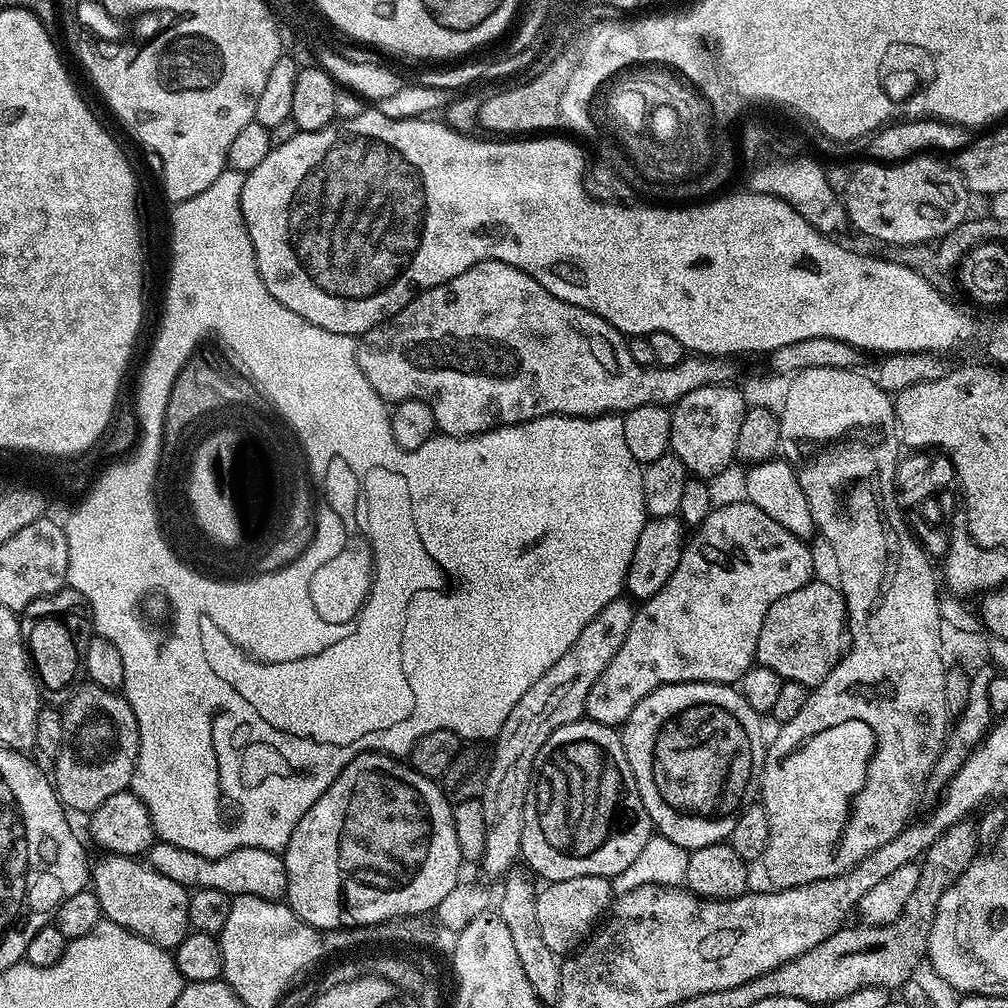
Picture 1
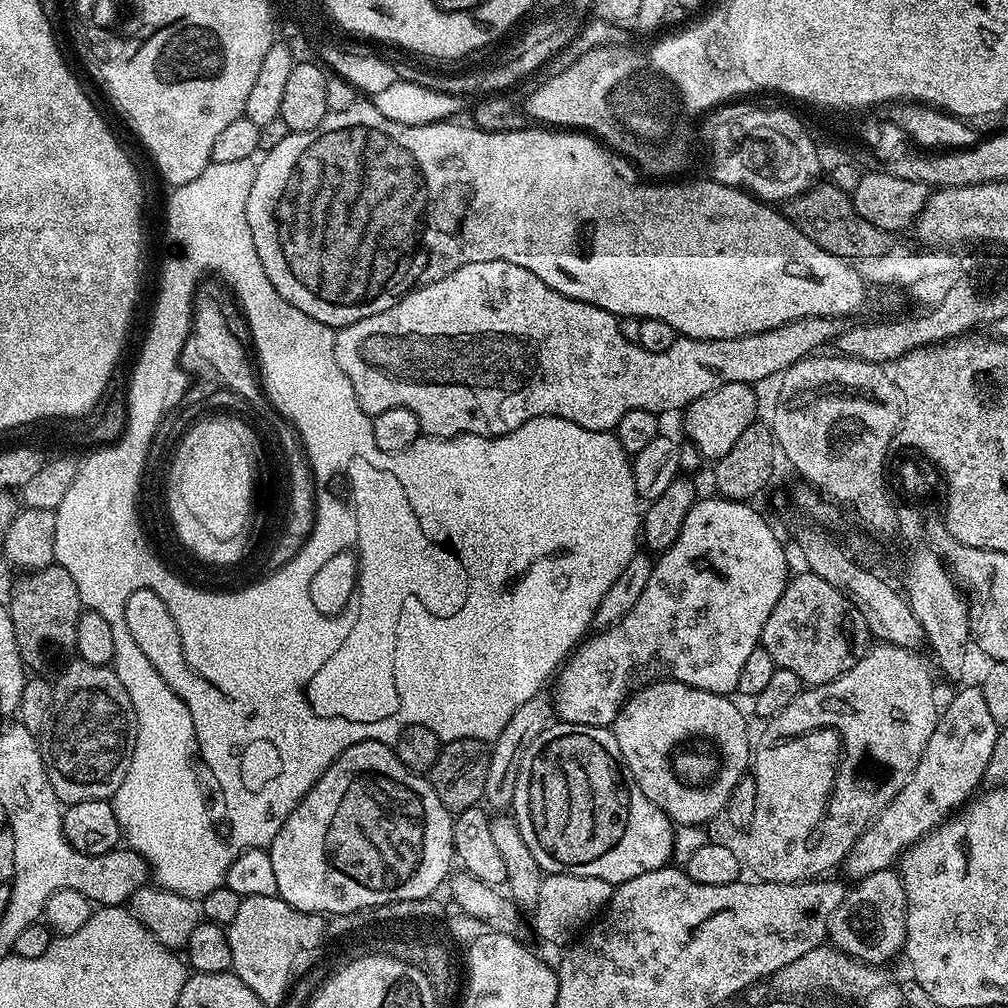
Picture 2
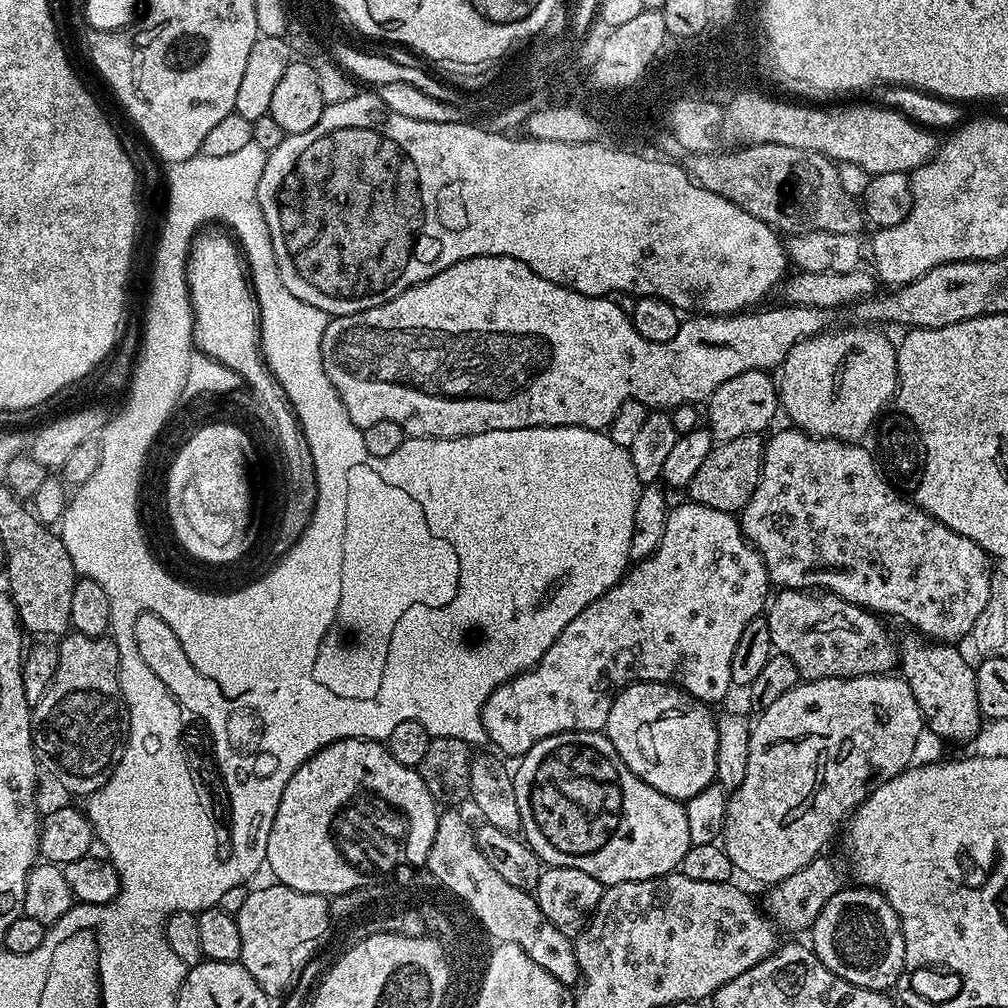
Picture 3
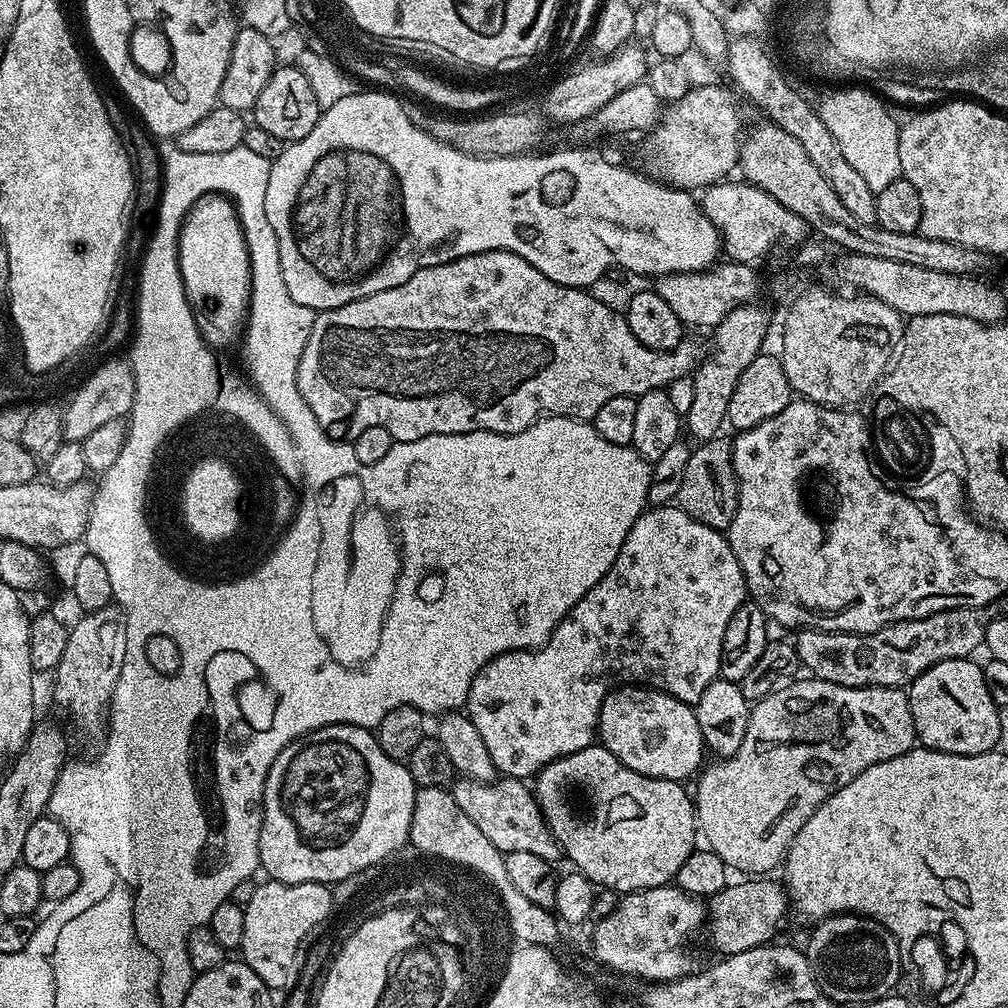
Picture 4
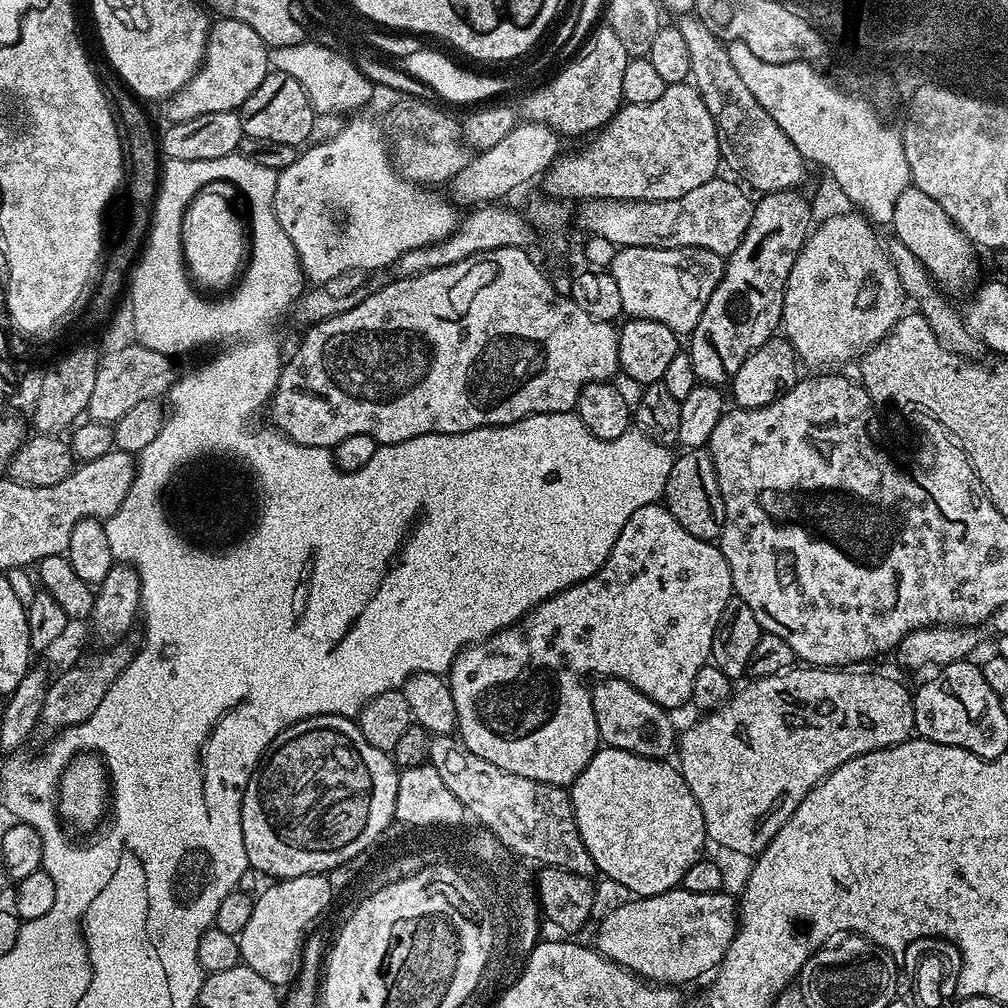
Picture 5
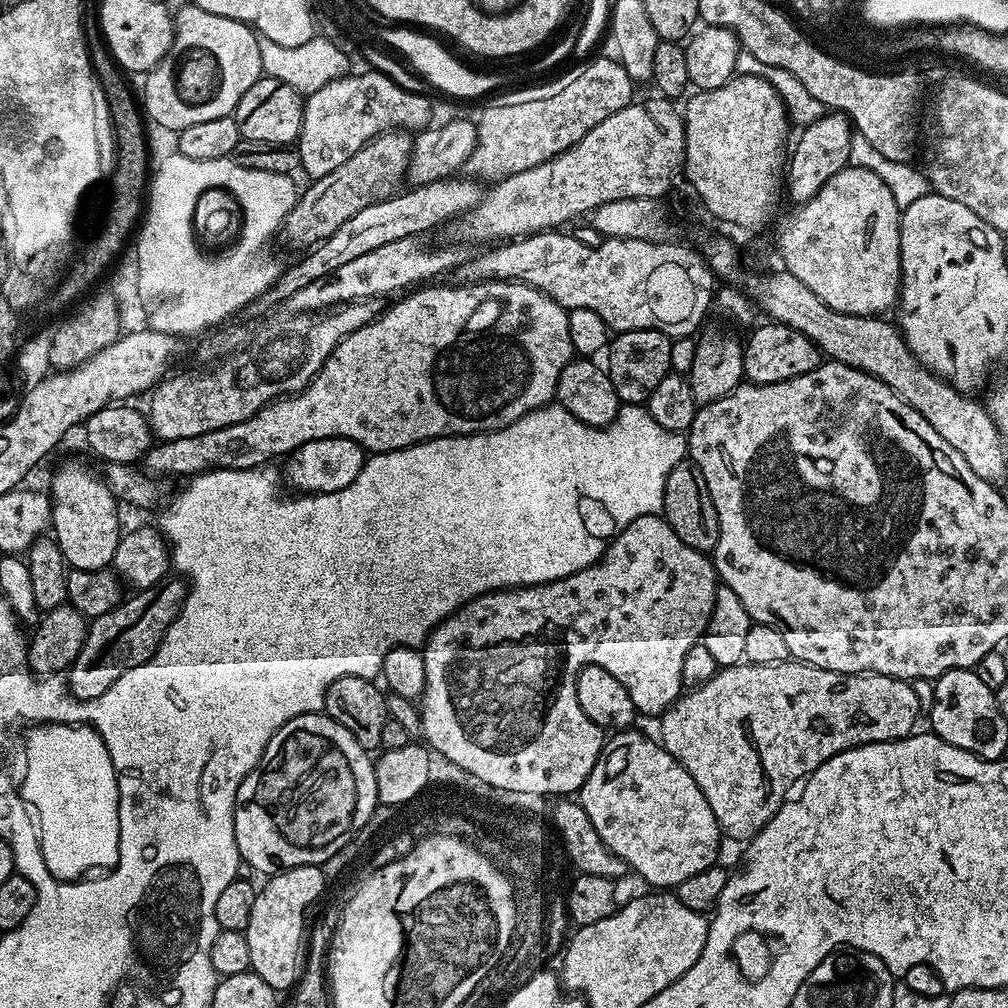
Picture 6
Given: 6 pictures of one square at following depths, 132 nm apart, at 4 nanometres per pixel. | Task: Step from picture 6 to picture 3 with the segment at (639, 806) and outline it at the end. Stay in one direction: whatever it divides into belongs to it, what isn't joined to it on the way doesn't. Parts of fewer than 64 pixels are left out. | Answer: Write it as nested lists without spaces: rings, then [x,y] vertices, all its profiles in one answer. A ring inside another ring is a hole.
[[[563,732],[562,734],[554,734],[550,738],[542,738],[542,742],[538,742],[525,756],[519,757],[517,764],[520,765],[514,768],[512,785],[514,786],[514,798],[518,802],[522,836],[528,847],[534,850],[534,854],[545,865],[573,867],[574,870],[582,870],[583,873],[596,878],[603,886],[607,886],[631,880],[649,880],[659,876],[668,876],[671,872],[679,869],[682,858],[686,858],[686,850],[692,848],[690,825],[686,823],[684,804],[654,790],[654,786],[642,782],[642,778],[635,776],[626,766],[626,762],[622,762],[618,750],[614,750],[614,746],[608,741],[604,732]]]

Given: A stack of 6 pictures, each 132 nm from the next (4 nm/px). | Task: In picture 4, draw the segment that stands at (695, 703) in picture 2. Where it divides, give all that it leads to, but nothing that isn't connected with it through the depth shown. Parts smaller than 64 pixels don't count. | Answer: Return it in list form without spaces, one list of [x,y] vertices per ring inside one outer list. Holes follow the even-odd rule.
[[[617,686],[608,693],[600,707],[598,740],[614,758],[643,776],[684,782],[687,776],[695,777],[705,763],[695,707],[647,686]]]

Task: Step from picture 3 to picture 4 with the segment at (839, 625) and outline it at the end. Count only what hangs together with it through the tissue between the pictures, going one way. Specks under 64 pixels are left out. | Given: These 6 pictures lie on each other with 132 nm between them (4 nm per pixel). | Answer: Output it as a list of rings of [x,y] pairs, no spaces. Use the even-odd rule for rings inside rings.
[[[951,608],[938,614],[930,614],[917,620],[903,620],[897,624],[887,624],[876,632],[865,636],[857,632],[823,632],[817,628],[805,628],[795,637],[796,653],[801,665],[808,668],[817,680],[825,680],[834,686],[851,688],[903,688],[915,682],[930,666],[947,660],[962,660],[971,657],[972,652],[982,648],[984,635],[988,629],[990,612],[988,608]]]

